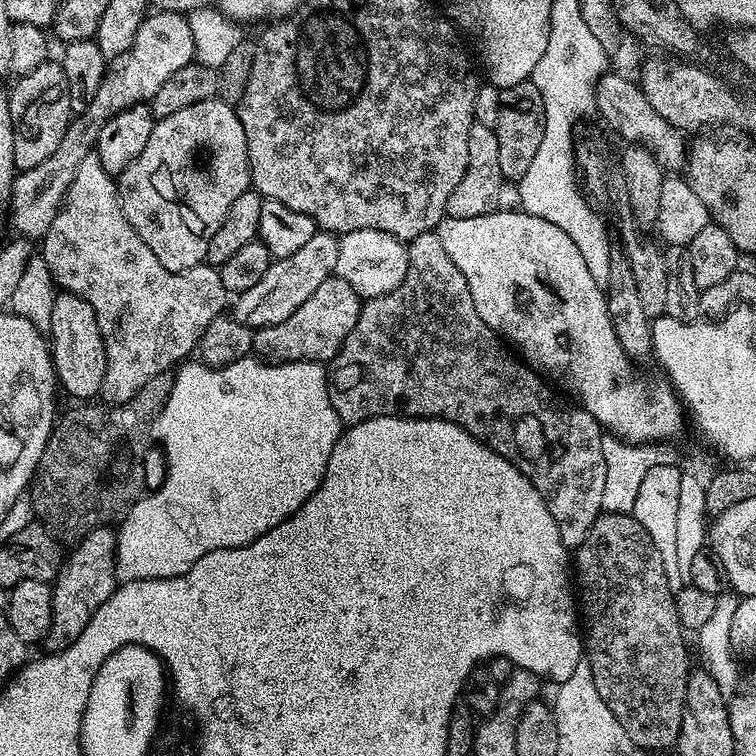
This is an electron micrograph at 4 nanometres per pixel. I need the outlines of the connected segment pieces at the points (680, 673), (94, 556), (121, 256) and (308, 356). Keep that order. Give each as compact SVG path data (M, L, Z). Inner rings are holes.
M604 512L594 522L586 542L574 552L574 584L582 605L582 624L586 629L586 667L594 678L602 702L610 706L625 737L640 748L675 749L682 729L688 677L686 630L680 624L676 598L667 585L662 557L650 535L627 512Z
M111 527L95 528L81 540L75 541L76 548L65 555L60 573L56 575L52 589L52 624L42 644L49 653L62 652L70 647L86 630L86 622L94 618L94 610L110 598L110 594L118 587L116 579L116 532Z
M95 154L82 158L82 164L78 166L78 172L74 174L74 182L70 182L70 188L64 195L64 202L60 205L54 222L50 222L50 230L46 230L46 234L42 238L43 244L42 255L46 266L50 266L52 279L61 289L86 298L86 302L90 302L90 306L94 306L94 314L98 318L98 326L102 330L102 338L106 346L106 378L100 387L100 396L108 399L105 401L109 405L121 404L134 398L134 394L138 394L138 390L142 390L142 386L146 386L146 382L150 382L150 378L154 378L154 374L162 374L175 369L181 362L187 361L191 357L188 355L191 352L193 355L197 351L202 334L206 334L206 326L210 326L210 322L214 322L214 318L222 315L225 311L224 303L227 300L229 303L230 300L230 293L222 286L220 273L213 265L205 262L185 272L171 272L166 270L166 266L162 266L162 262L158 262L158 258L154 258L150 246L146 246L146 242L142 242L142 238L138 238L134 226L130 226L130 222L126 222L126 214L120 205L117 181L110 174L106 174L106 170L102 170L102 162L98 162Z
M328 276L290 318L274 326L258 328L252 334L252 351L259 359L273 364L285 364L295 360L331 362L346 342L350 330L358 322L362 298L341 276Z

